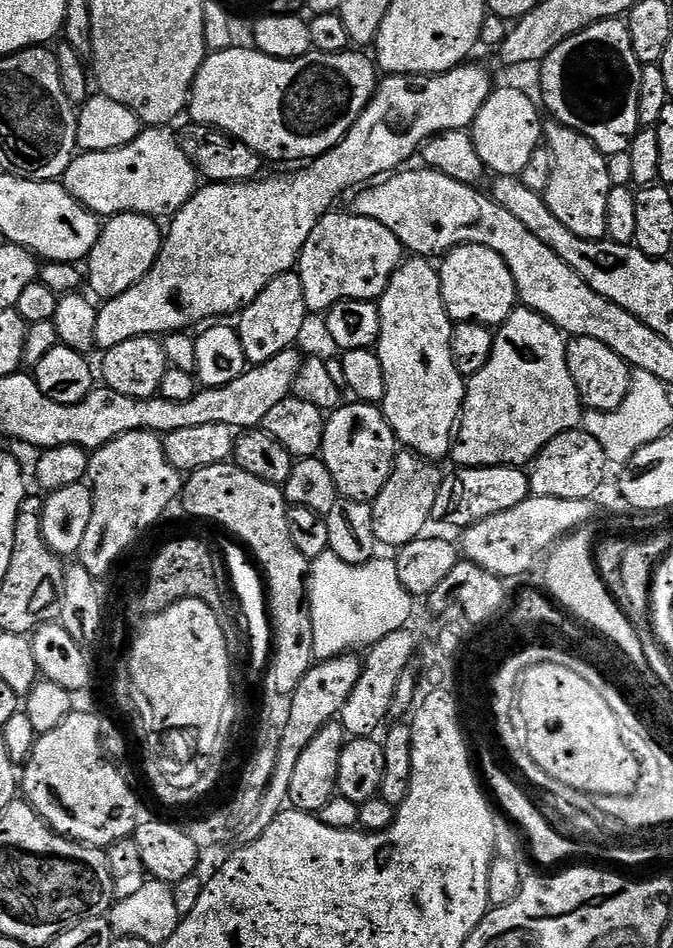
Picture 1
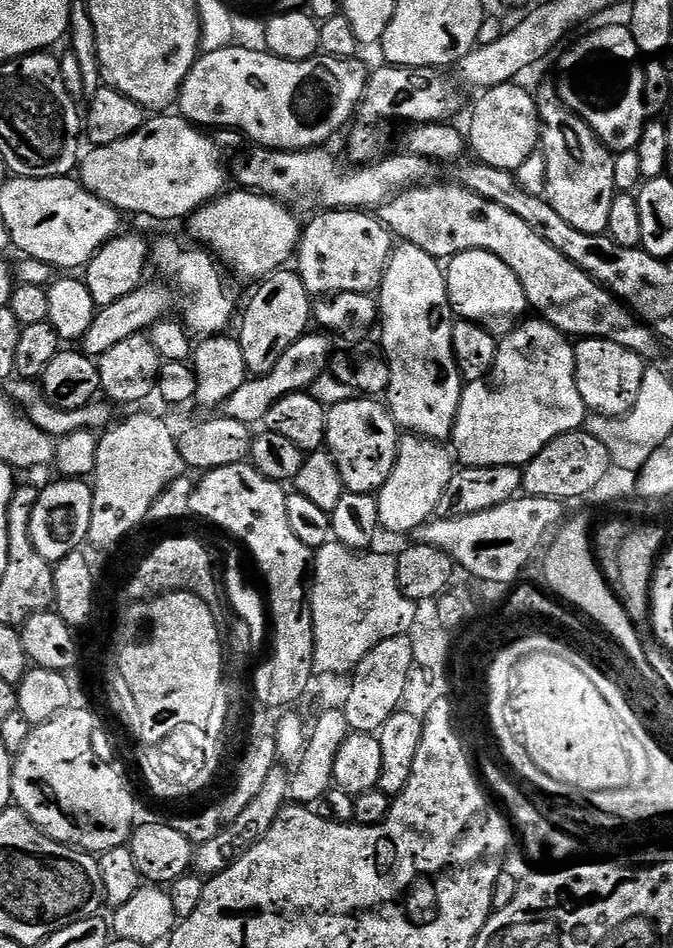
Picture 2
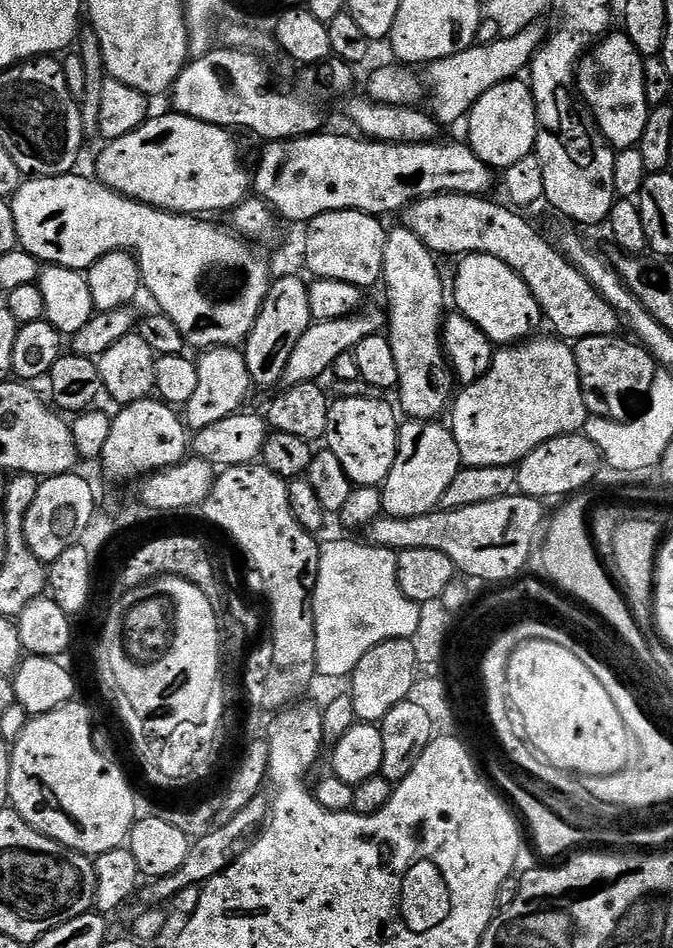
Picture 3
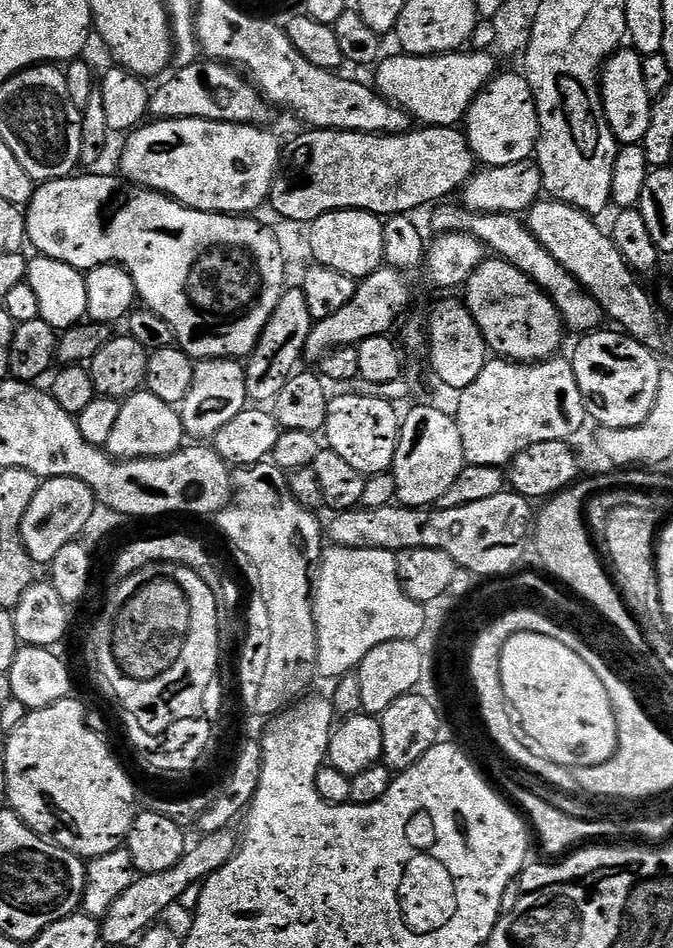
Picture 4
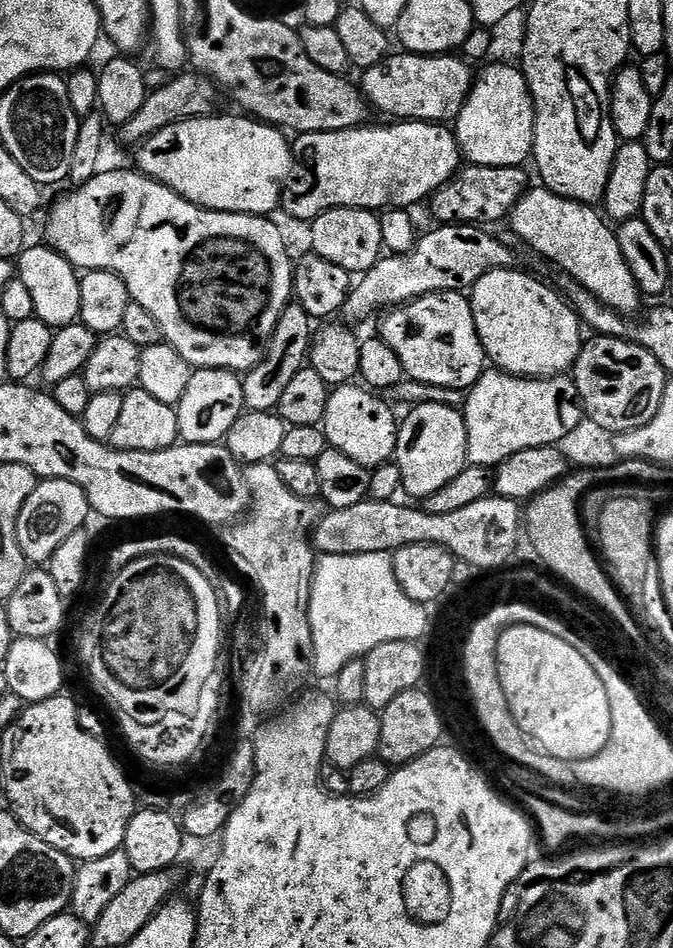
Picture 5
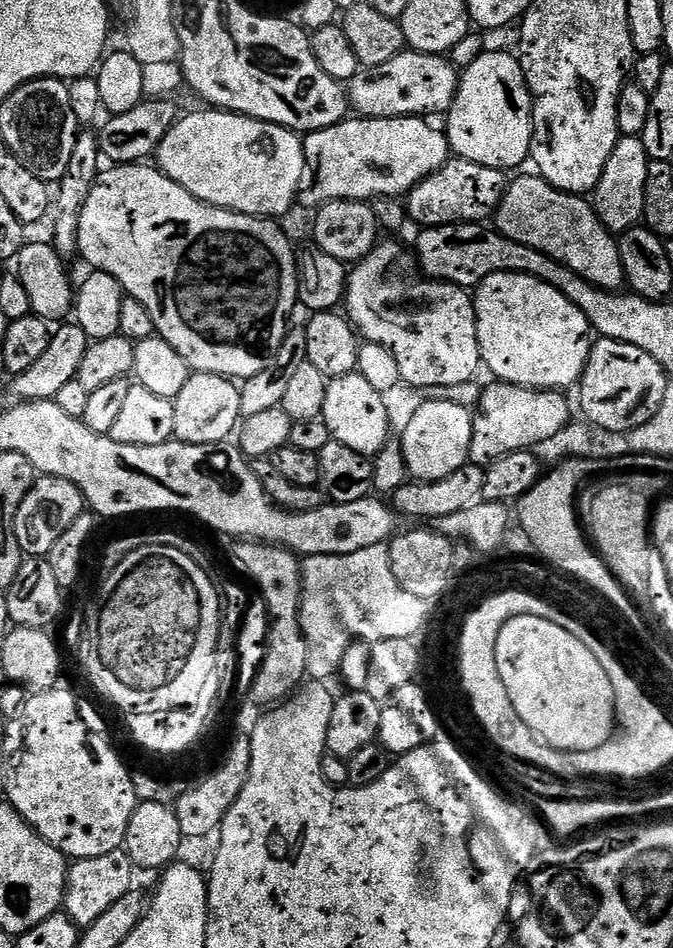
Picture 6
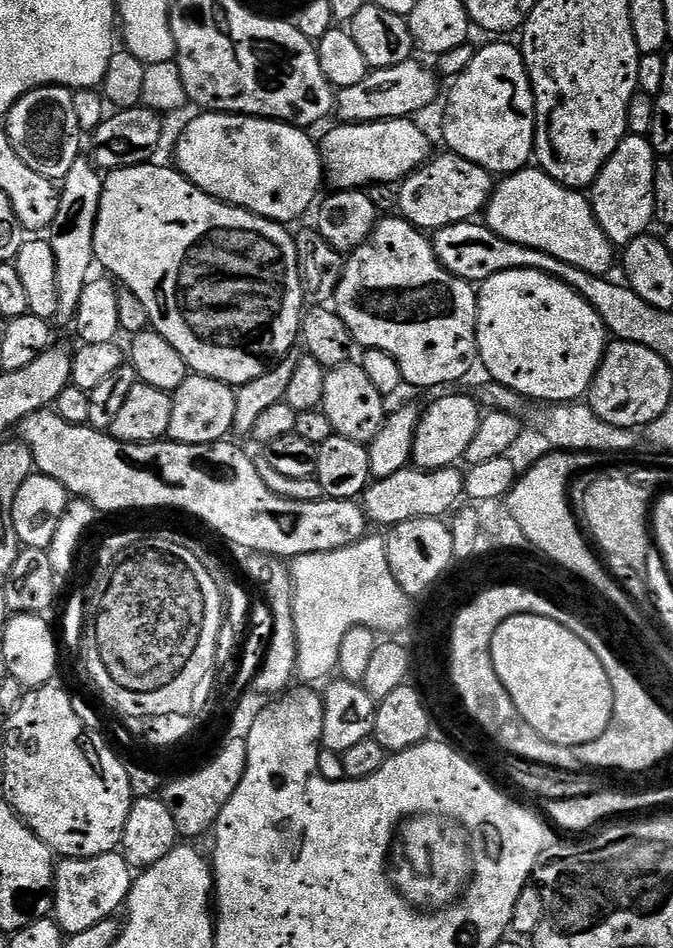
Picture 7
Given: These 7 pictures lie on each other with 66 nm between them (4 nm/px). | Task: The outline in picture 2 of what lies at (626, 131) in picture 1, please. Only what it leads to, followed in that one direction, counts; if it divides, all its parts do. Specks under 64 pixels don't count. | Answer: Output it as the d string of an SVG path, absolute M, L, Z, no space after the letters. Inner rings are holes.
M623 23L612 24L582 37L573 48L567 48L563 49L560 73L554 79L560 101L575 116L582 117L613 154L633 151L646 123L642 98L644 64L634 34Z

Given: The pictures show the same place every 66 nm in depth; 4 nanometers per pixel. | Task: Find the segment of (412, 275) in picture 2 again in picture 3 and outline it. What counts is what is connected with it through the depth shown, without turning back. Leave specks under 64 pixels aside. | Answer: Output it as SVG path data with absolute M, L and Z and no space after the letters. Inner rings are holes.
M398 224L388 231L386 246L383 247L383 287L386 286L386 335L397 365L399 382L396 394L400 398L398 403L401 413L409 419L431 420L437 419L439 413L447 409L453 392L454 380L447 359L443 353L443 321L446 316L444 306L448 303L446 282L444 284L440 270L436 264L437 257L420 238L409 228Z

